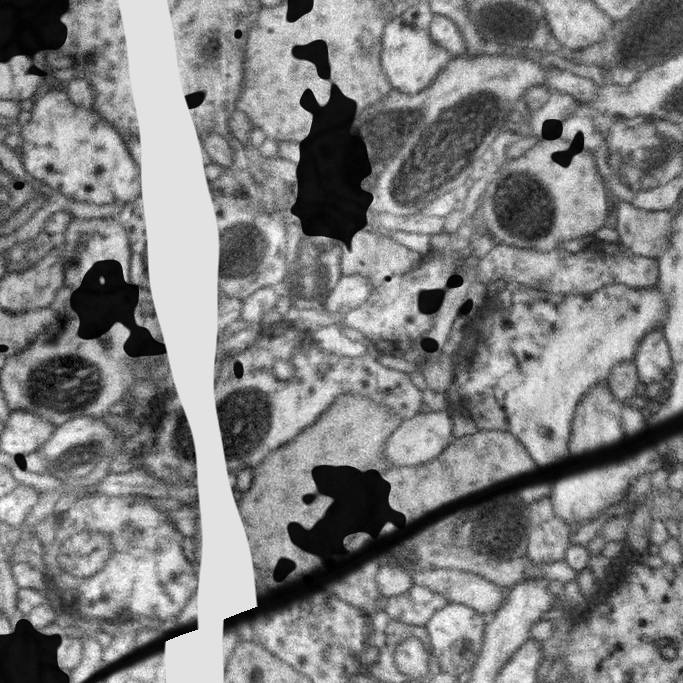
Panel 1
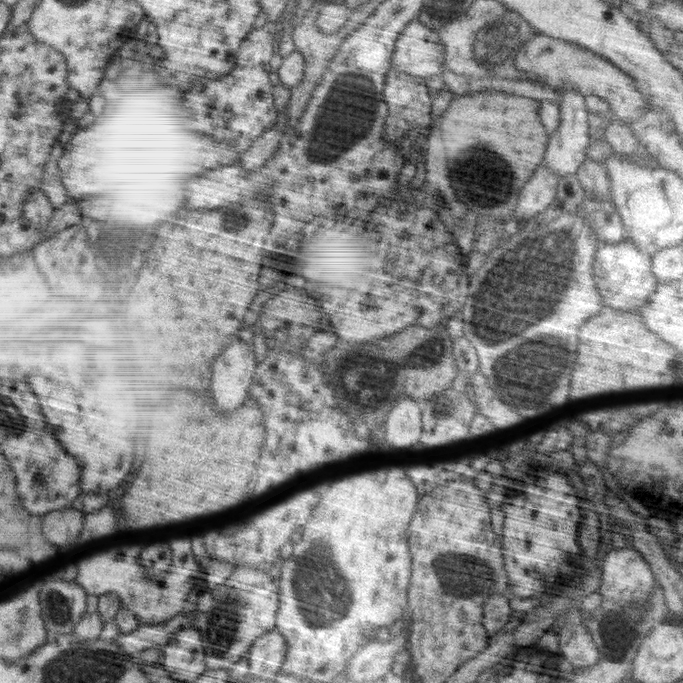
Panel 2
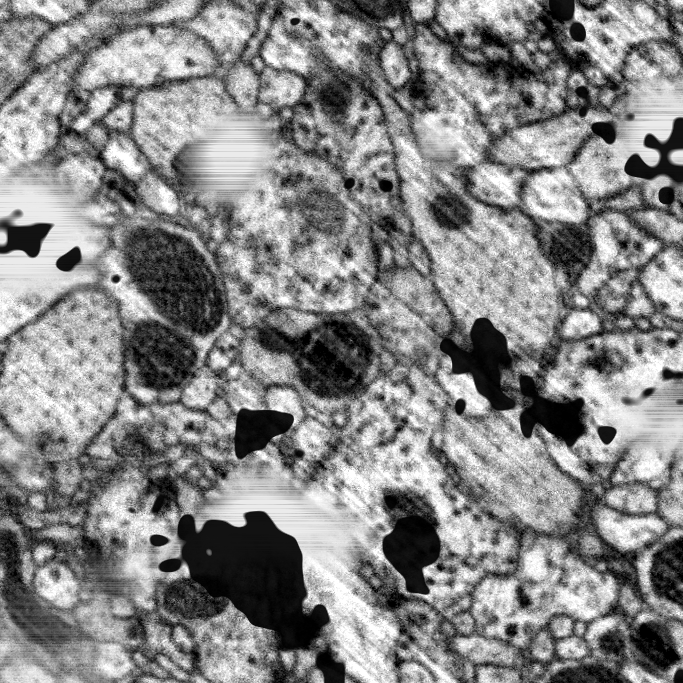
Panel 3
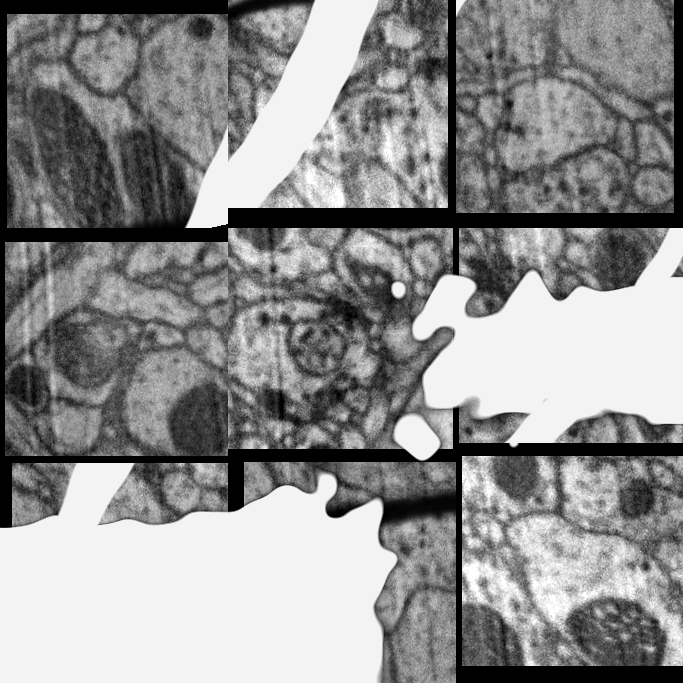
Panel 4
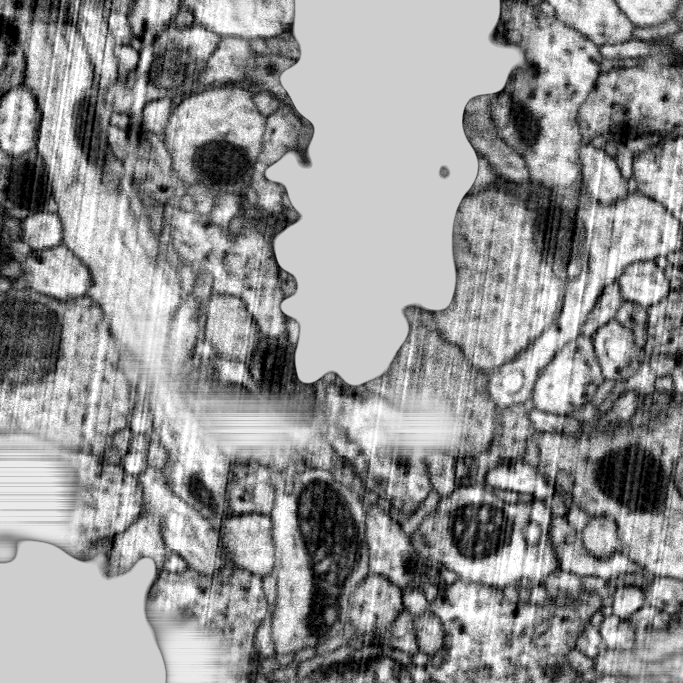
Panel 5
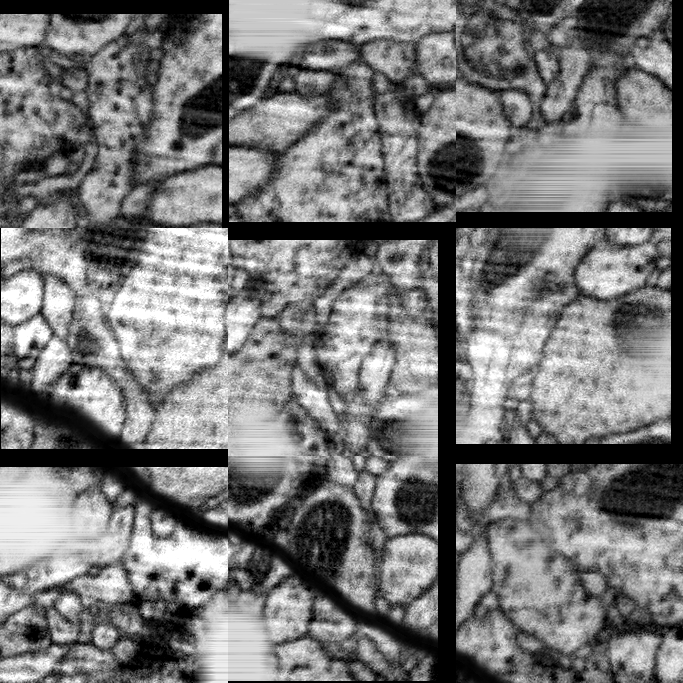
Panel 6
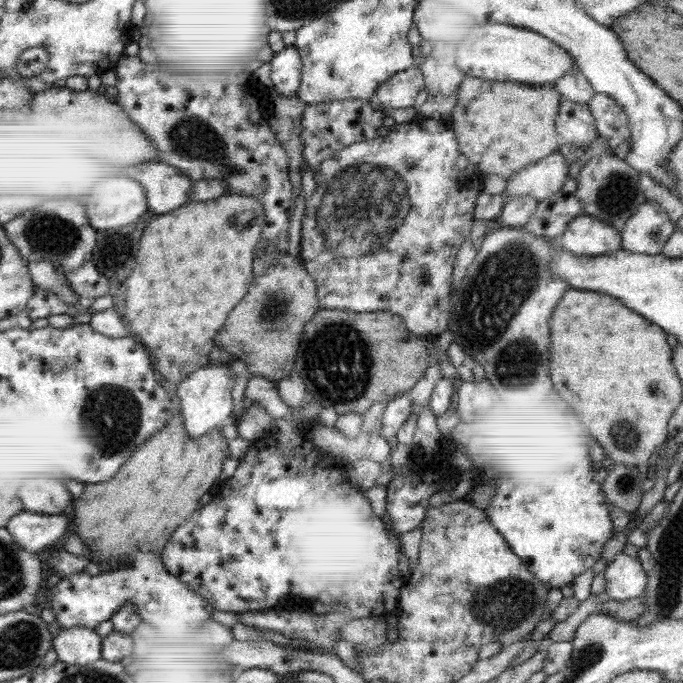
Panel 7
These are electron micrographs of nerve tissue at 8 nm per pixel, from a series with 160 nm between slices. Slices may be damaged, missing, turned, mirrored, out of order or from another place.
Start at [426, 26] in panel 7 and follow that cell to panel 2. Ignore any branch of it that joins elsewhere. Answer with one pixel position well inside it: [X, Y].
[482, 44]

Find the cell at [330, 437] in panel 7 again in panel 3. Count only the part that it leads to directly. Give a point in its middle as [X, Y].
[314, 442]

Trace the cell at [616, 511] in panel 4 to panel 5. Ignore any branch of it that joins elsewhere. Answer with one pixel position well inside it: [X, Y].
[251, 538]

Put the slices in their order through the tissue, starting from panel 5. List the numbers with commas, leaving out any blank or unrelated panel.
5, 6, 1, 4, 2, 3, 7

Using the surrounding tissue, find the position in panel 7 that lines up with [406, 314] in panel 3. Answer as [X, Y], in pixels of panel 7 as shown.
[276, 314]

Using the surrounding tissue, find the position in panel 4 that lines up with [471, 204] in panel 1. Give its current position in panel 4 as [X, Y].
[33, 216]

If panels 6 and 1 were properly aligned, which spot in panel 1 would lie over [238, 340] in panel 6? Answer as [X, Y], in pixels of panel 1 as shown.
[418, 424]

